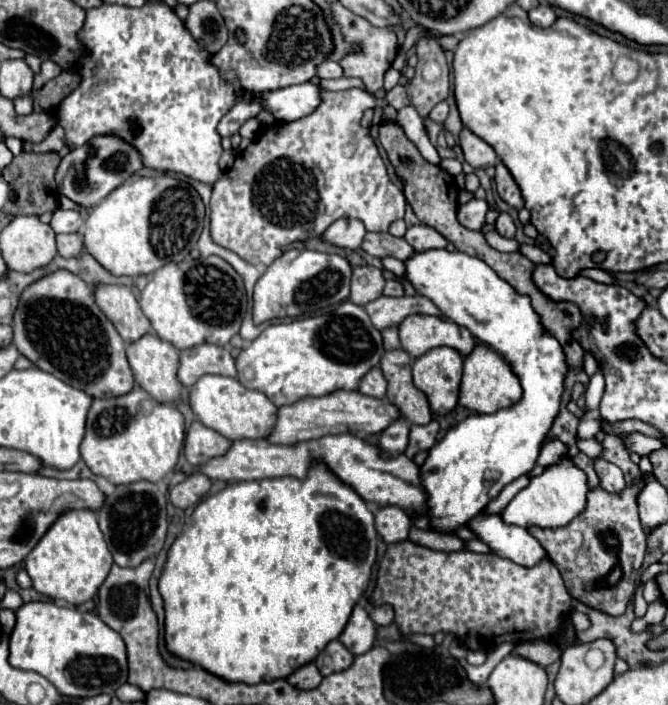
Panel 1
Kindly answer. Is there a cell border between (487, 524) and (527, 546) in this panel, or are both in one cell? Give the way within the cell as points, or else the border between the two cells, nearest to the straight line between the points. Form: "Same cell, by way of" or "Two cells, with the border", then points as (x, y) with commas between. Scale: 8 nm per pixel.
Same cell, by way of (500, 537)

